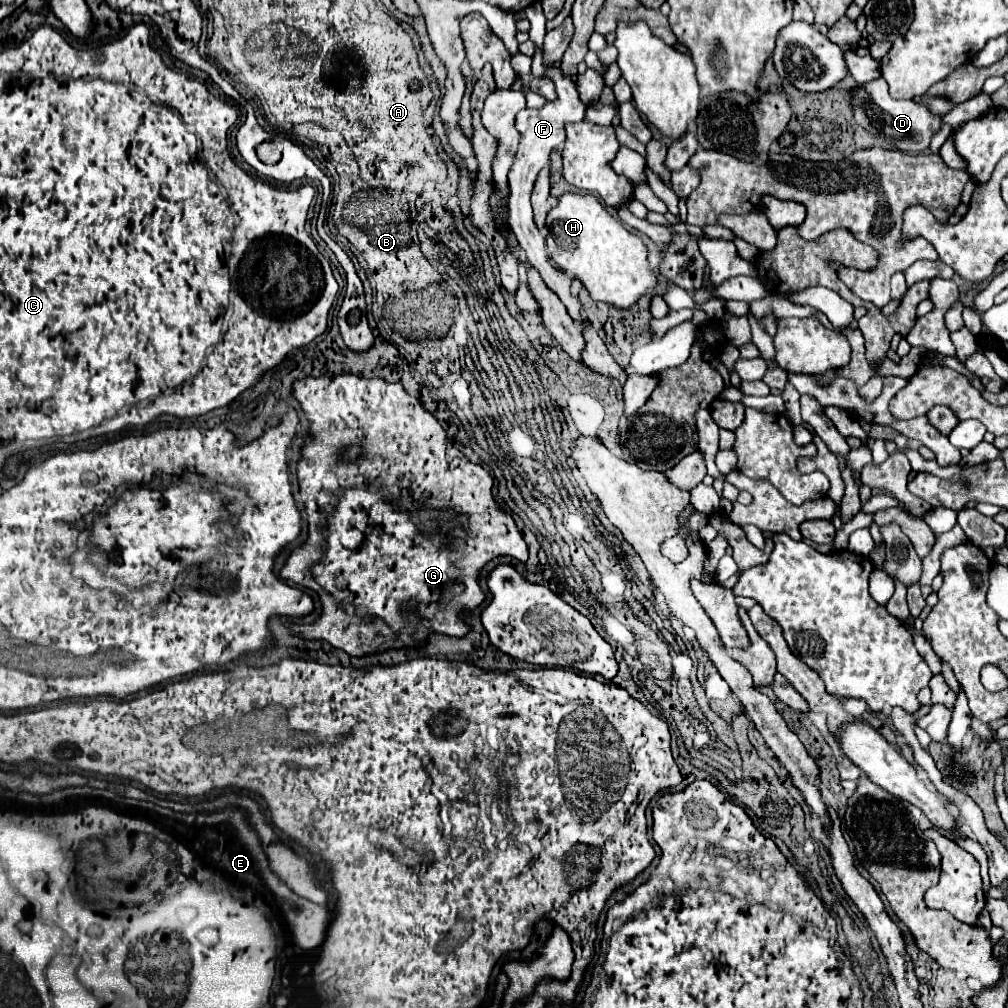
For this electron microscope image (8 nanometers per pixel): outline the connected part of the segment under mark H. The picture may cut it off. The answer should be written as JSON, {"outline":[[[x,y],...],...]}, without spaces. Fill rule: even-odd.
{"outline":[[[564,193],[546,217],[548,253],[570,277],[582,281],[594,301],[616,309],[630,309],[638,299],[658,285],[648,265],[648,247],[642,239],[624,229],[594,195]]]}

